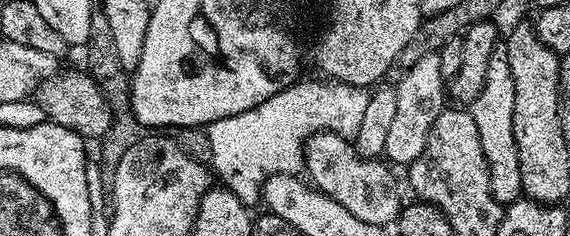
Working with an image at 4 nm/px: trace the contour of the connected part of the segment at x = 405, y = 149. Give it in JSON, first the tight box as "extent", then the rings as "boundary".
{"extent":[384,54,446,166],"boundary":[[[436,54],[424,56],[418,62],[407,65],[403,71],[404,77],[394,84],[398,106],[394,110],[394,119],[386,137],[384,156],[393,165],[407,166],[420,157],[422,150],[426,150],[430,126],[434,126],[434,118],[438,118],[440,111],[446,106],[446,81],[440,57]]]}

